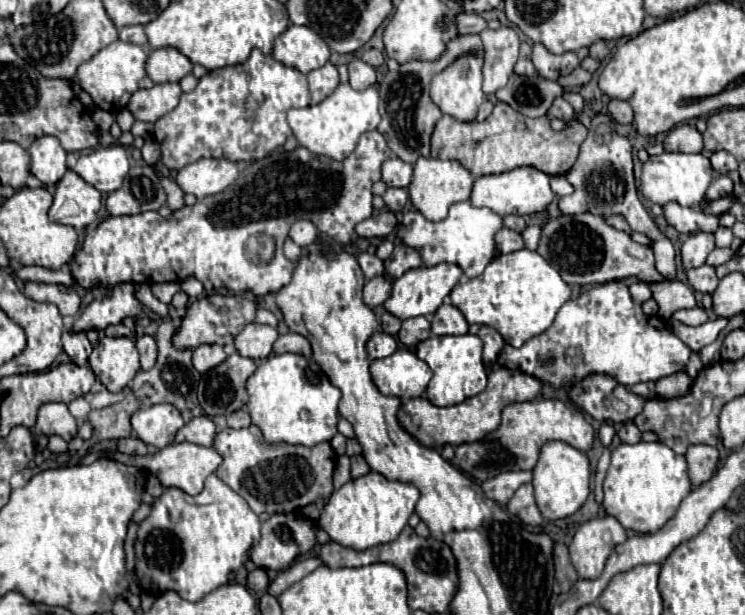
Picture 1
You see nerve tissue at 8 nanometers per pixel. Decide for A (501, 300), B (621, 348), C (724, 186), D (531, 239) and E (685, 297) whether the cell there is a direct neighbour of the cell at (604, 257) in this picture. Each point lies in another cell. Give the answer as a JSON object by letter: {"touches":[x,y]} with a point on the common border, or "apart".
{"A":{"touches":[554,267]},"B":{"touches":[603,283]},"C":"apart","D":{"touches":[540,236]},"E":{"touches":[657,281]}}

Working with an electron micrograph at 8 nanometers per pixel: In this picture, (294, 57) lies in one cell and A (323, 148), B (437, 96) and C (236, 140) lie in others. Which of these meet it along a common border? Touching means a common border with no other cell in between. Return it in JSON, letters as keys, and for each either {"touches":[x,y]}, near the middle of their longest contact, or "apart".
{"A":"apart","B":"apart","C":{"touches":[287,66]}}

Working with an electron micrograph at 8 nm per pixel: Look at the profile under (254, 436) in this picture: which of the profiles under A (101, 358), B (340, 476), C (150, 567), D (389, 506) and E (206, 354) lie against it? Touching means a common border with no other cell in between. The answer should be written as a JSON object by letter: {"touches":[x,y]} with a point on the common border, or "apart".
{"A":"apart","B":{"touches":[333,473]},"C":{"touches":[237,494]},"D":{"touches":[329,497]},"E":"apart"}

